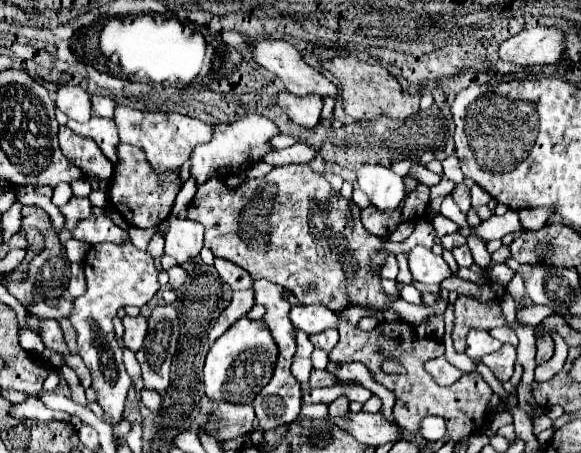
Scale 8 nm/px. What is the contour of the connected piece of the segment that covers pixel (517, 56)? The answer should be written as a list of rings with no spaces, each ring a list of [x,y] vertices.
[[[522,29],[498,47],[498,57],[522,69],[556,63],[564,51],[564,37],[556,29]]]

